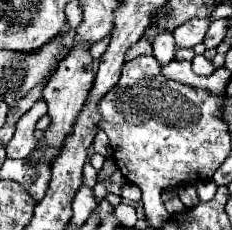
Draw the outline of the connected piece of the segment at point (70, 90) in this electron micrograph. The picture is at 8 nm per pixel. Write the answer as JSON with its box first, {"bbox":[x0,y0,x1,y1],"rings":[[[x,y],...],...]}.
{"bbox":[27,43,95,161],"rings":[[[77,43],[77,47],[73,47],[71,53],[59,63],[57,71],[53,73],[53,77],[49,79],[49,83],[43,91],[43,101],[49,107],[51,125],[45,129],[45,137],[41,139],[45,143],[45,147],[33,151],[27,157],[29,161],[41,161],[41,159],[53,161],[57,157],[57,151],[61,151],[61,143],[65,141],[65,135],[69,135],[69,129],[73,129],[75,117],[79,115],[79,111],[93,87],[93,81],[95,81],[95,71],[93,71],[93,57],[89,53],[89,47],[85,43]]]}

